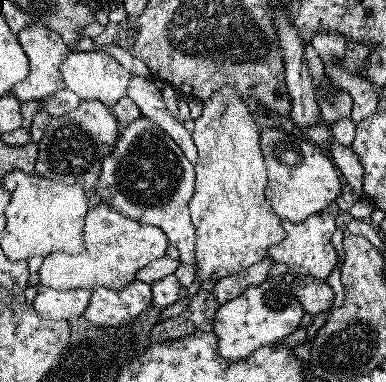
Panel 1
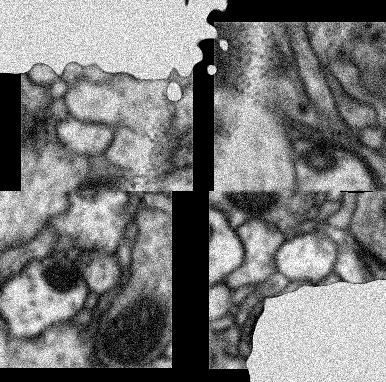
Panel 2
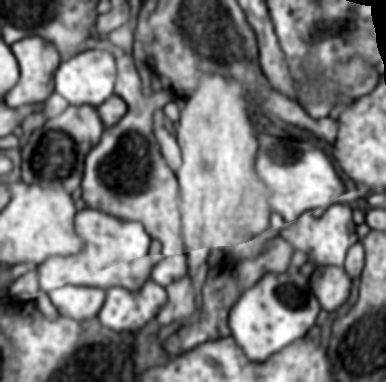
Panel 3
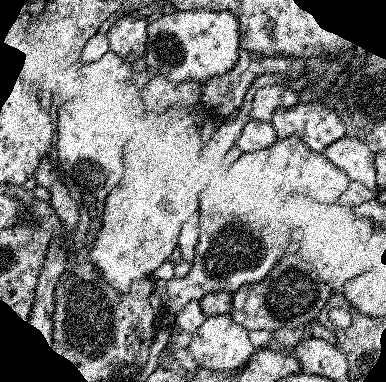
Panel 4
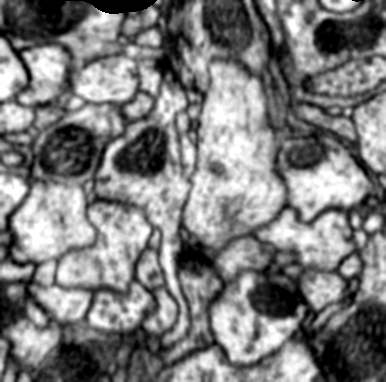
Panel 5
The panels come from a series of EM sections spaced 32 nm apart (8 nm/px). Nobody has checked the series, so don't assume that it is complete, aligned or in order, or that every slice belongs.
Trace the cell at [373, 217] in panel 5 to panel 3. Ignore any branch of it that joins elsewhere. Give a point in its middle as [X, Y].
[377, 219]

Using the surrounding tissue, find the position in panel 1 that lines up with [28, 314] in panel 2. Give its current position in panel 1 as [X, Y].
[240, 334]

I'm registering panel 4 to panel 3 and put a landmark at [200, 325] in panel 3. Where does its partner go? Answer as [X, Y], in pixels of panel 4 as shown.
[261, 73]

